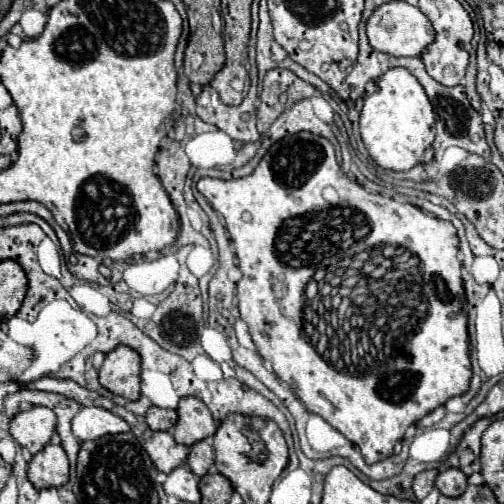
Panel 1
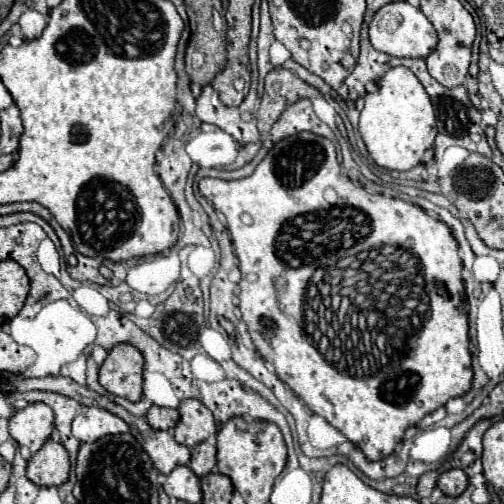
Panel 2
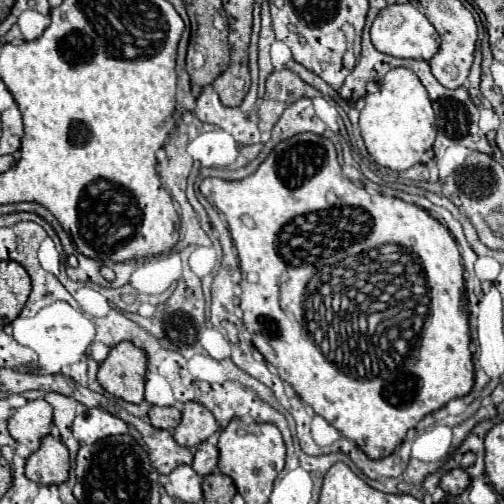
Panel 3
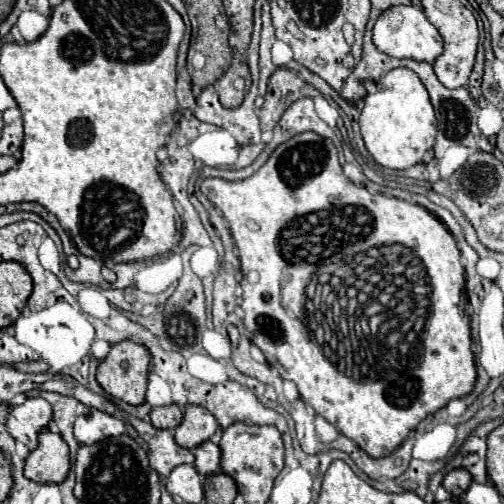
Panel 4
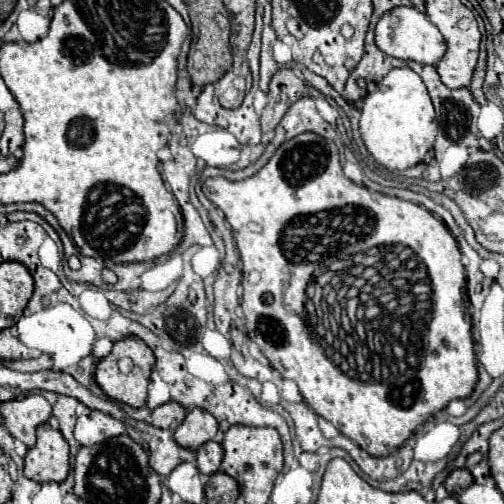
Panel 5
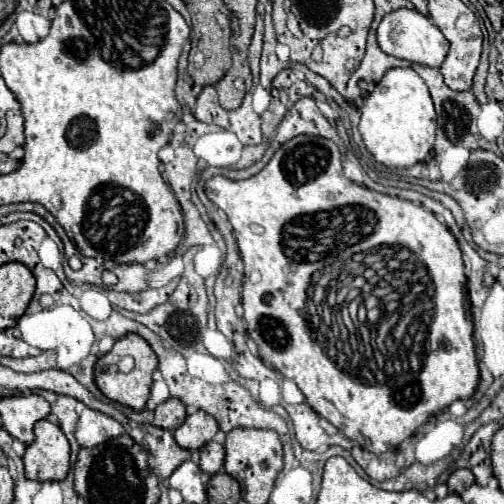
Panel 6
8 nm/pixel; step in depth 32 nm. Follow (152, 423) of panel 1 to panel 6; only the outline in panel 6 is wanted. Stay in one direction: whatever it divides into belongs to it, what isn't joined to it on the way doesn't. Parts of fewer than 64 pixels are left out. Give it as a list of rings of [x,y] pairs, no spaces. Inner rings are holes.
[[[168,398],[154,410],[154,424],[166,430],[176,430],[186,420],[186,406],[182,400]]]

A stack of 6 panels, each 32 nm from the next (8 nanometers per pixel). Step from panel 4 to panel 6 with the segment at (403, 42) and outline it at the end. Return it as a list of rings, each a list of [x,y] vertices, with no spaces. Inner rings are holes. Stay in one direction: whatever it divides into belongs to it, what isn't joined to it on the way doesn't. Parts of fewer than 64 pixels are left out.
[[[406,8],[384,16],[384,20],[378,26],[378,44],[386,54],[394,58],[416,62],[416,64],[430,66],[430,68],[440,68],[440,64],[444,62],[448,54],[448,40],[438,30],[438,26],[434,26],[418,10],[406,10]]]

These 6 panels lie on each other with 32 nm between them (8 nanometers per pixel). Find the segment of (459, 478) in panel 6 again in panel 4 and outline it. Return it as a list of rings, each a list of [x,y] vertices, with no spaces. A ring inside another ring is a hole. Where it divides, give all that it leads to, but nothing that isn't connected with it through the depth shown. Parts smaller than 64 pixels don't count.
[[[458,468],[458,470],[448,472],[446,478],[444,478],[444,482],[442,482],[442,486],[444,486],[454,498],[458,498],[470,484],[472,484],[472,476],[470,476],[470,472],[464,470],[464,468]]]

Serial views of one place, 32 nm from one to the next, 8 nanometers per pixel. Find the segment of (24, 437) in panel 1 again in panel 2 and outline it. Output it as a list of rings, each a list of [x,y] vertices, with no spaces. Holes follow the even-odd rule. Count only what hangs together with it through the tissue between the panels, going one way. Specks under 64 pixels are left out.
[[[32,402],[26,408],[16,410],[16,414],[10,418],[10,436],[18,444],[28,446],[32,452],[42,448],[42,444],[50,438],[52,428],[54,412],[44,402]]]

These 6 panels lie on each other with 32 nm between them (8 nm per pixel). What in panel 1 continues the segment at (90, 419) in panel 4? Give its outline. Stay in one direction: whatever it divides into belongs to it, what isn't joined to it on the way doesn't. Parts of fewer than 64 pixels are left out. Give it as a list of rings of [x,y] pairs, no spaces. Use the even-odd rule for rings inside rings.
[[[96,406],[82,408],[72,420],[72,434],[82,442],[96,440],[104,434],[120,434],[128,430],[130,426],[120,416]]]

